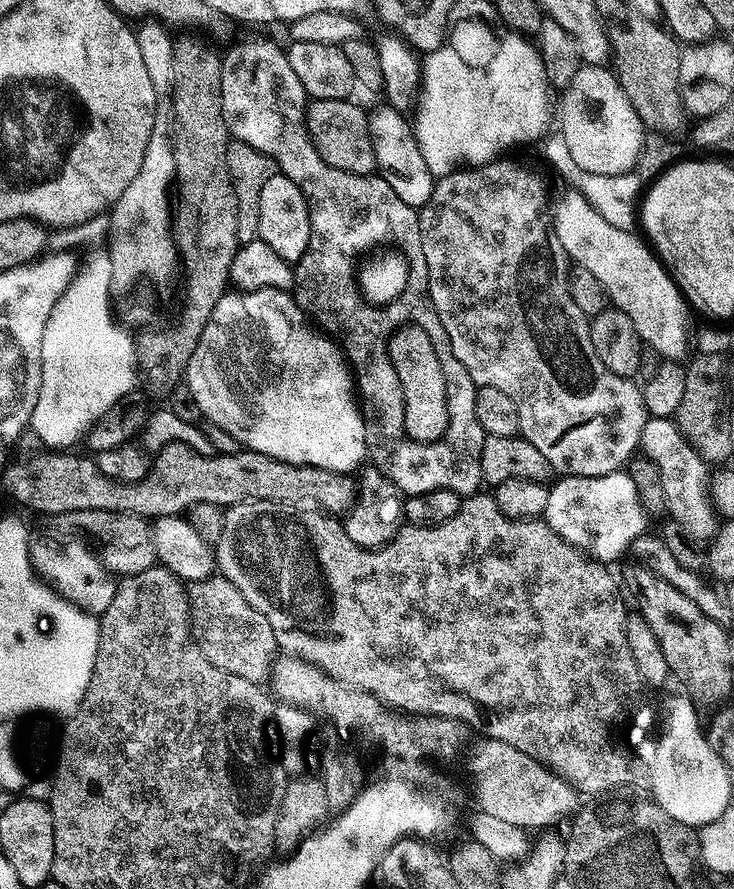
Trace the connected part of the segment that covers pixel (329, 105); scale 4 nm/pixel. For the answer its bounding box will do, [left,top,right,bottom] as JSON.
[304,99,377,176]

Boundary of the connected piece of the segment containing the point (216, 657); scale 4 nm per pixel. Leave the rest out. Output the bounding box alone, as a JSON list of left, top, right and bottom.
[186,574,278,681]

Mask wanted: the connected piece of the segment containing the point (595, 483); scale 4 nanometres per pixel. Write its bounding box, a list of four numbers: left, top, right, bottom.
[542,470,646,562]

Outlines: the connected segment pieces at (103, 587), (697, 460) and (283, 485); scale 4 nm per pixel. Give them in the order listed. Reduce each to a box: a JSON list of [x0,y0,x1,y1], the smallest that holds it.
[[28,535,118,617],[639,416,718,541],[3,440,358,518]]

